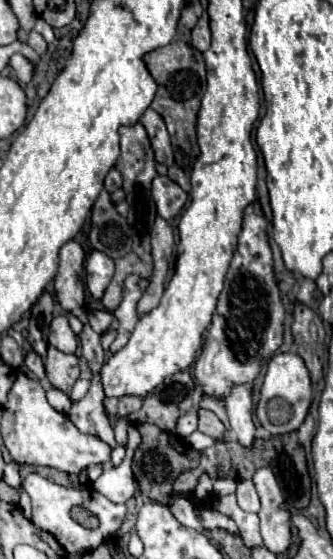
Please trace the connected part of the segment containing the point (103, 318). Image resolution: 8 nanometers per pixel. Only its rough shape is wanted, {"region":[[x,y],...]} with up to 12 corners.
{"region":[[108,310],[88,312],[88,322],[98,334],[110,326]]}

